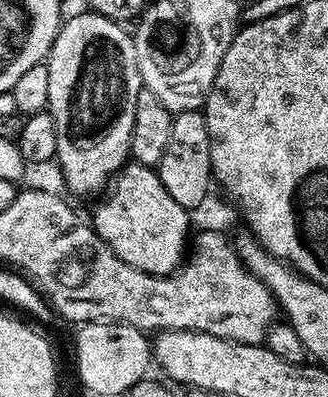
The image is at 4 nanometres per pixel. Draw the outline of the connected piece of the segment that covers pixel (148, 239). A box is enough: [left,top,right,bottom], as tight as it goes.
[91,164,190,277]

